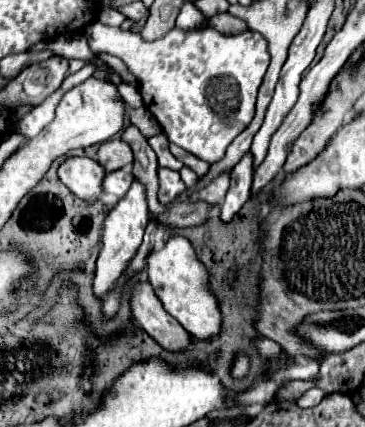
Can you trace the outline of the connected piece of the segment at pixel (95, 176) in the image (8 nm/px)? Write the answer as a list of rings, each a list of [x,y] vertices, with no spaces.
[[[70,158],[58,170],[58,178],[86,202],[98,200],[104,176],[106,170],[92,158]]]

